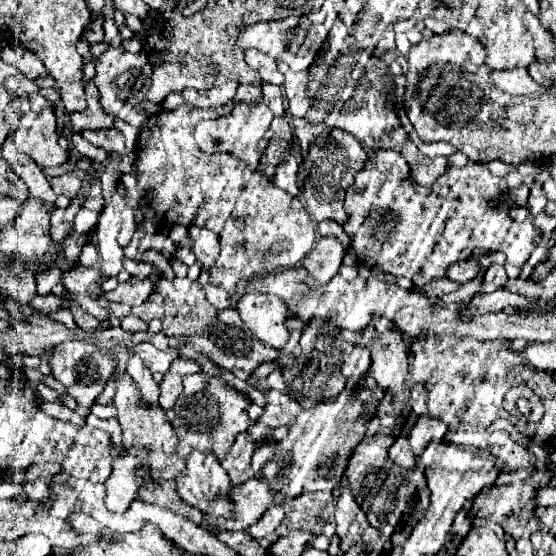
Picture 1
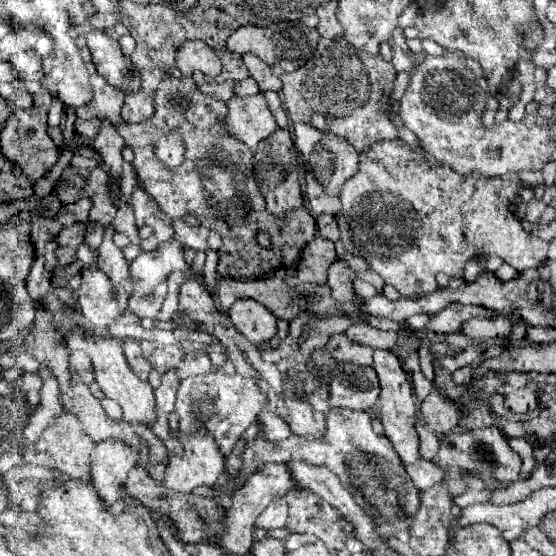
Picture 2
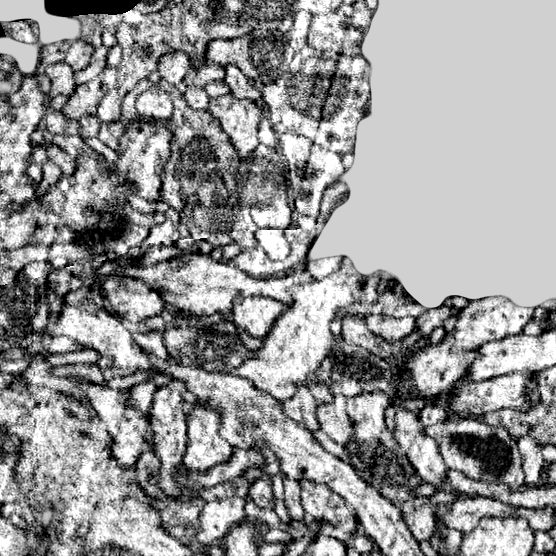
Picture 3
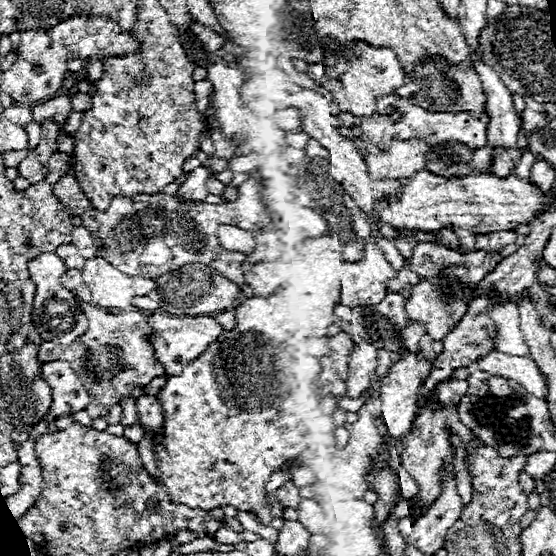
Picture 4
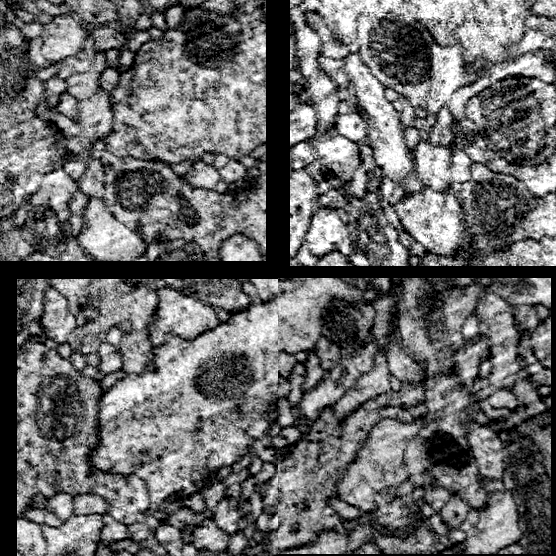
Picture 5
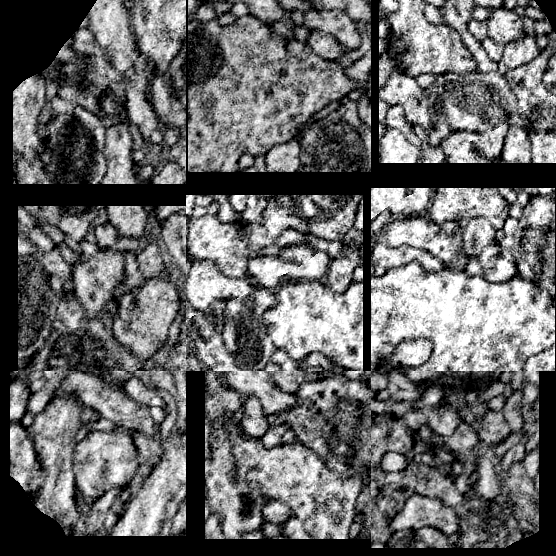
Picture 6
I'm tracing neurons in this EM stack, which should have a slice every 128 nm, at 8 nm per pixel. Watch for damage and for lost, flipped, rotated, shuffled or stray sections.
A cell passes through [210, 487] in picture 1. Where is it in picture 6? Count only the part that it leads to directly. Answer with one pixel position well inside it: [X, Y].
[94, 279]

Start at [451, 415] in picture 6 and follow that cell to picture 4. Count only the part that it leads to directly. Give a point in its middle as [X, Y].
[312, 517]

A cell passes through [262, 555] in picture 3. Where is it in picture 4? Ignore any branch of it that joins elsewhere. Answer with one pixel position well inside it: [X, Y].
[544, 174]

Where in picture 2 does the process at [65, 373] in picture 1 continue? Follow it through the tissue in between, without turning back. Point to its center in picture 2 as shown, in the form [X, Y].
[81, 366]

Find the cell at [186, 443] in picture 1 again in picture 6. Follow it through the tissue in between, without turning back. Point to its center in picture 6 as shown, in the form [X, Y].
[483, 333]

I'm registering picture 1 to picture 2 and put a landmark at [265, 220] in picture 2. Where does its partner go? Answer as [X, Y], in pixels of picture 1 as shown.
[265, 220]

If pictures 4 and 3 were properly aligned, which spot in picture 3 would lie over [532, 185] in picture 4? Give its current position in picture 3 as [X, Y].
[254, 547]

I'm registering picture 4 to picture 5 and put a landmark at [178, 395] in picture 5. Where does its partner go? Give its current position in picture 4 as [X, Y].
[212, 408]

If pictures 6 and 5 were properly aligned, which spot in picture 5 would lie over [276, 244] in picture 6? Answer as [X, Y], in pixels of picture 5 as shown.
[222, 230]

